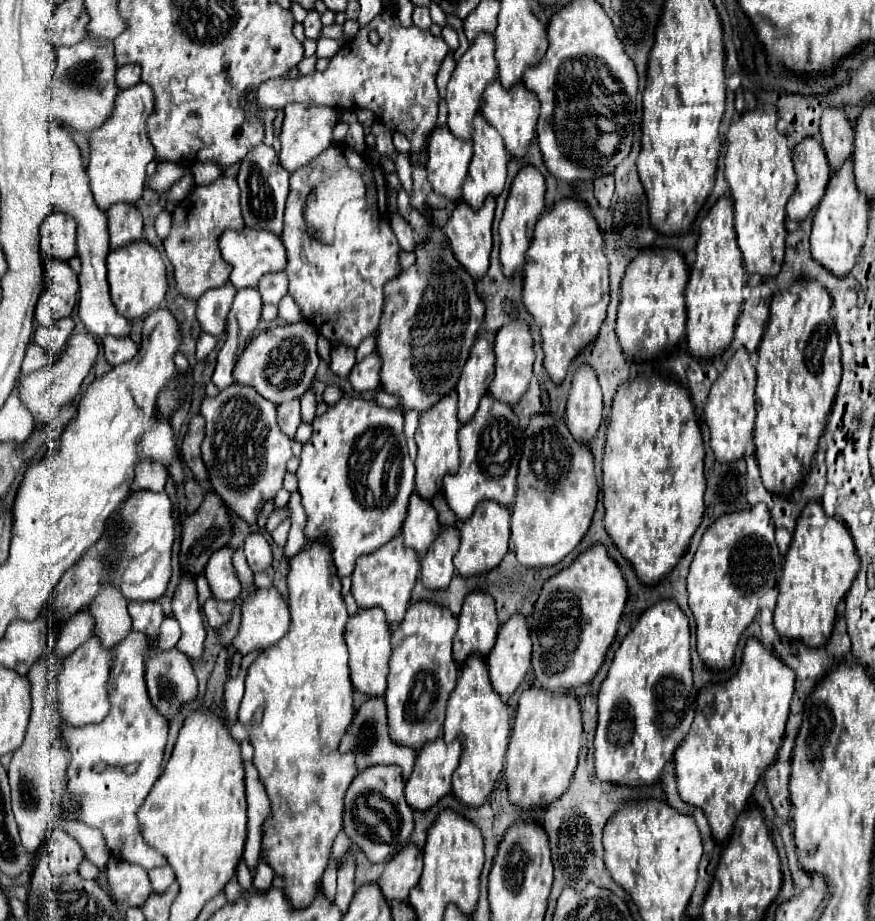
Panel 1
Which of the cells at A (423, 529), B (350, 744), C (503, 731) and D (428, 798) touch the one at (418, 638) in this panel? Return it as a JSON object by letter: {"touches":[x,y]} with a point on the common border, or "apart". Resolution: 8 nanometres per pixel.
{"A":"apart","B":{"touches":[389,729]},"C":{"touches":[448,698]},"D":{"touches":[429,740]}}

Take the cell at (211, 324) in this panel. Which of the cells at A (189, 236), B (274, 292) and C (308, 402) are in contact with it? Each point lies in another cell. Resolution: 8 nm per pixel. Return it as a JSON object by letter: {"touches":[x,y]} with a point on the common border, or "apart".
{"A":{"touches":[212,288]},"B":"apart","C":"apart"}

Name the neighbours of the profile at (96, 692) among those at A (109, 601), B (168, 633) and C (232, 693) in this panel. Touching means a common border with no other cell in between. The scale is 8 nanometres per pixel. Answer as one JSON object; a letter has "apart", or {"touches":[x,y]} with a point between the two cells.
{"A":{"touches":[102,642]},"B":{"touches":[108,697]},"C":"apart"}

